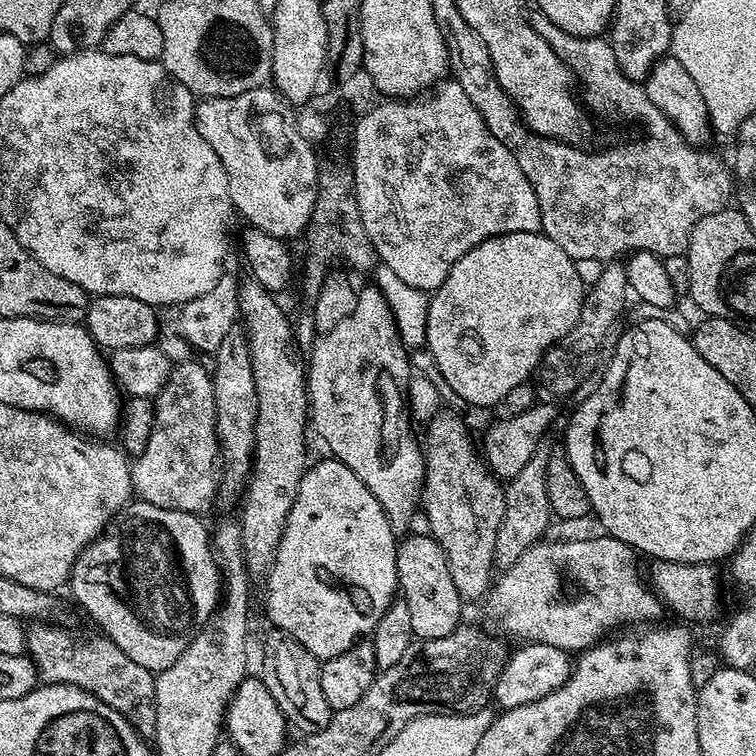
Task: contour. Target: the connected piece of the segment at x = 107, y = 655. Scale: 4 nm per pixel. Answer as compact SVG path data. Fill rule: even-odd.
M36 622L27 629L28 657L34 662L36 675L46 684L73 684L106 702L110 710L118 710L139 736L156 735L156 677L146 666L138 666L134 658L126 658L122 650L103 634L75 636L52 622Z

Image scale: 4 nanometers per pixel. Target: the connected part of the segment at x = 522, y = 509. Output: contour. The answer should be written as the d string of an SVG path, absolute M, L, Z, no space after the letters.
M538 450L526 462L522 470L505 485L502 525L498 528L495 542L496 553L501 559L517 560L530 545L539 543L553 521L552 507L546 487L546 469L551 453Z

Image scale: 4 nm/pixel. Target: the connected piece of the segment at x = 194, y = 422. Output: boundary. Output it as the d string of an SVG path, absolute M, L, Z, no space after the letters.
M192 360L186 361L185 364L177 363L164 389L155 397L154 405L156 417L149 441L139 456L131 461L133 493L139 499L154 506L162 506L166 510L203 513L203 508L216 494L218 472L212 467L215 466L216 460L218 464L218 457L221 455L216 434L216 399L209 369L205 365L203 368L202 365L195 364Z

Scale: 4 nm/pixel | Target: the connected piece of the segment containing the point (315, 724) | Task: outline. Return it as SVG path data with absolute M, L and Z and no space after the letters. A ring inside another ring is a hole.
M272 630L264 640L264 657L260 660L264 667L264 685L272 689L278 706L284 711L285 720L304 736L326 730L333 713L330 702L326 702L326 697L322 695L321 663L318 657L310 654L310 650L306 650L306 646L302 646L302 642L298 642L290 634Z

